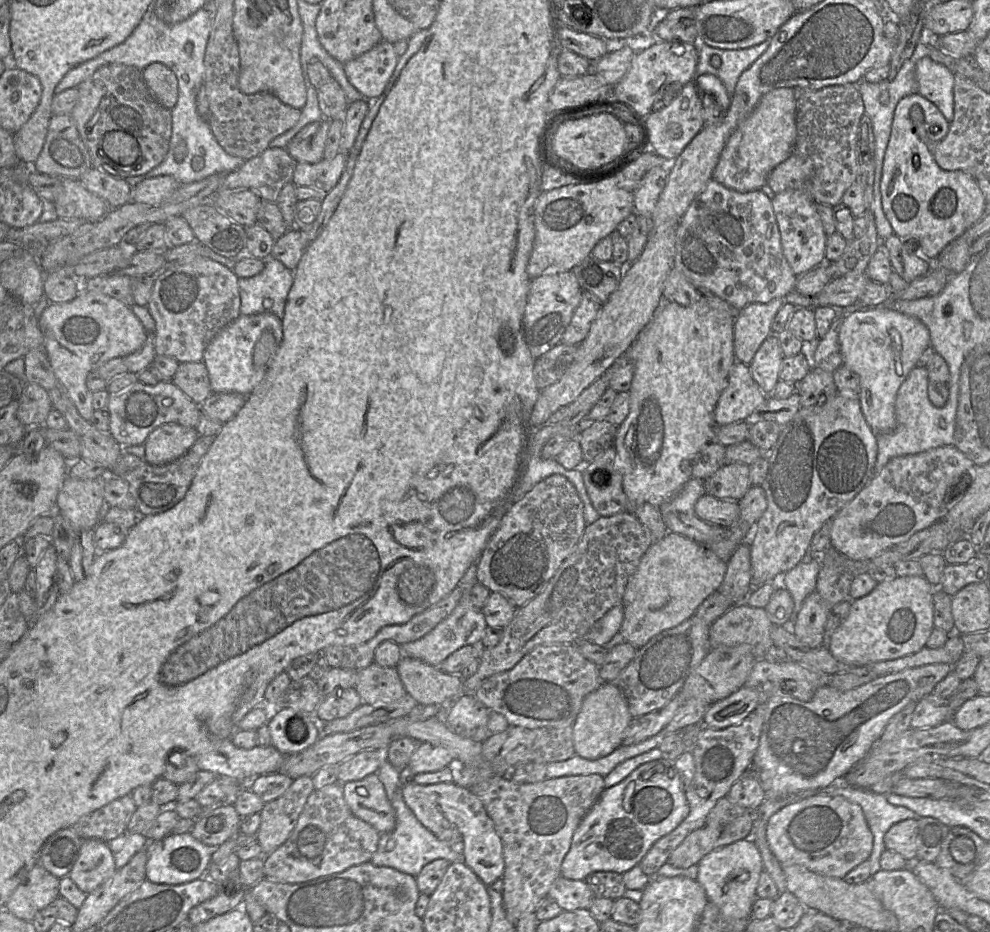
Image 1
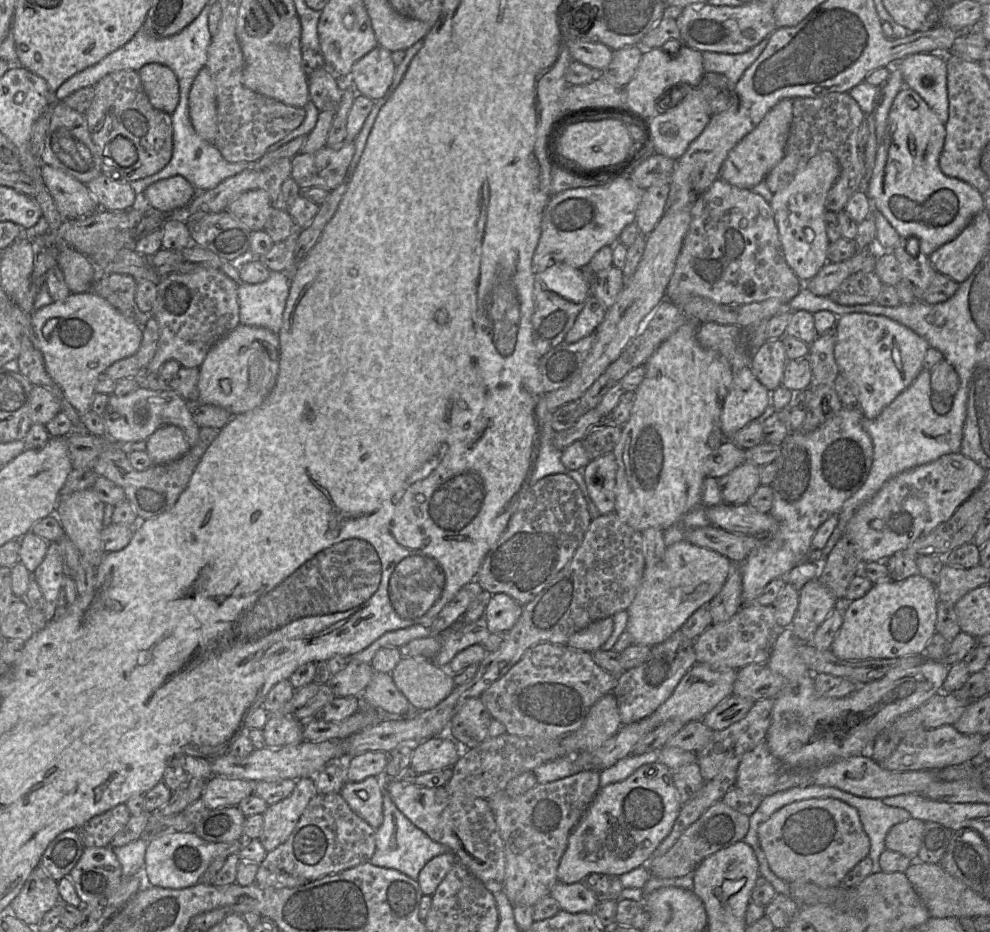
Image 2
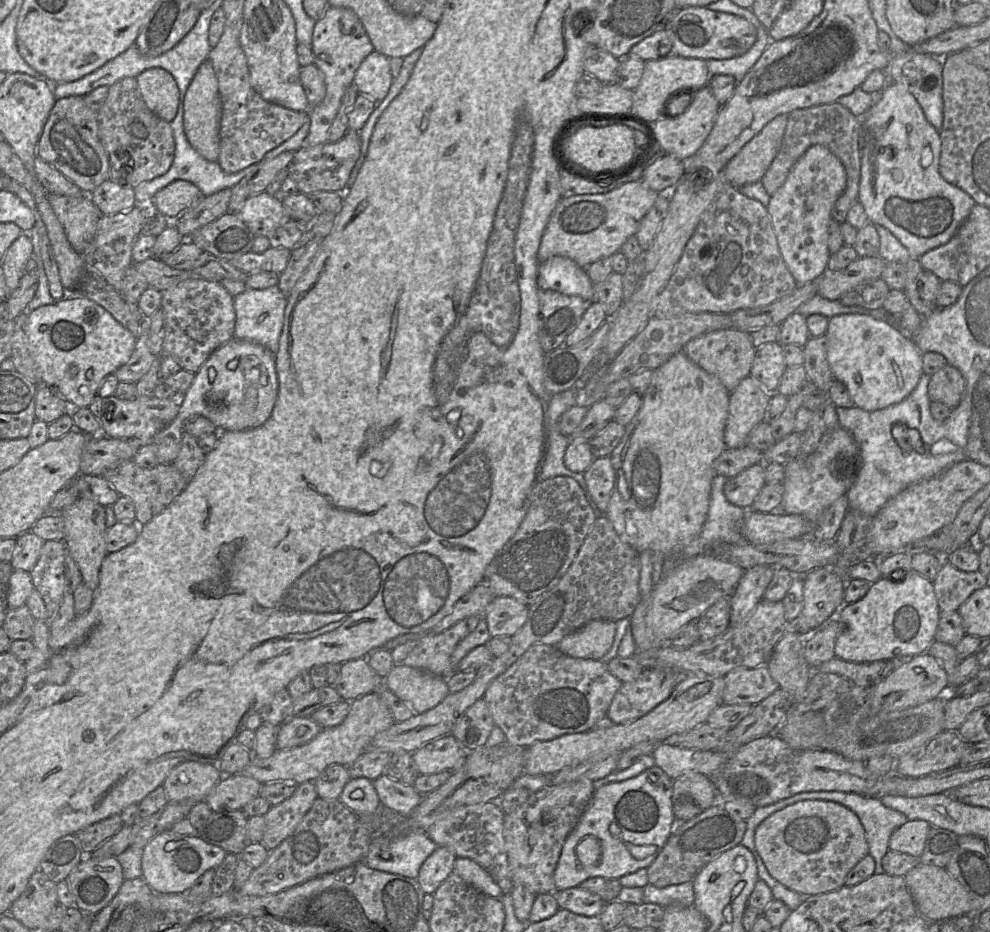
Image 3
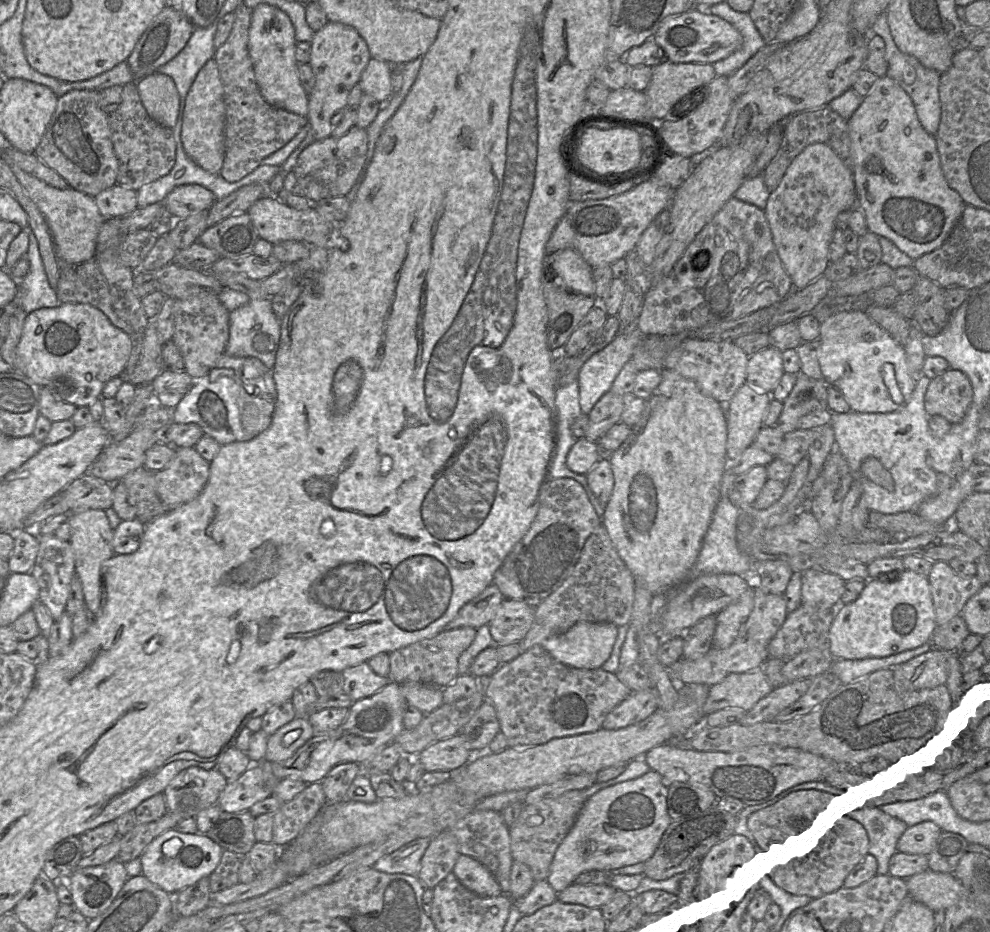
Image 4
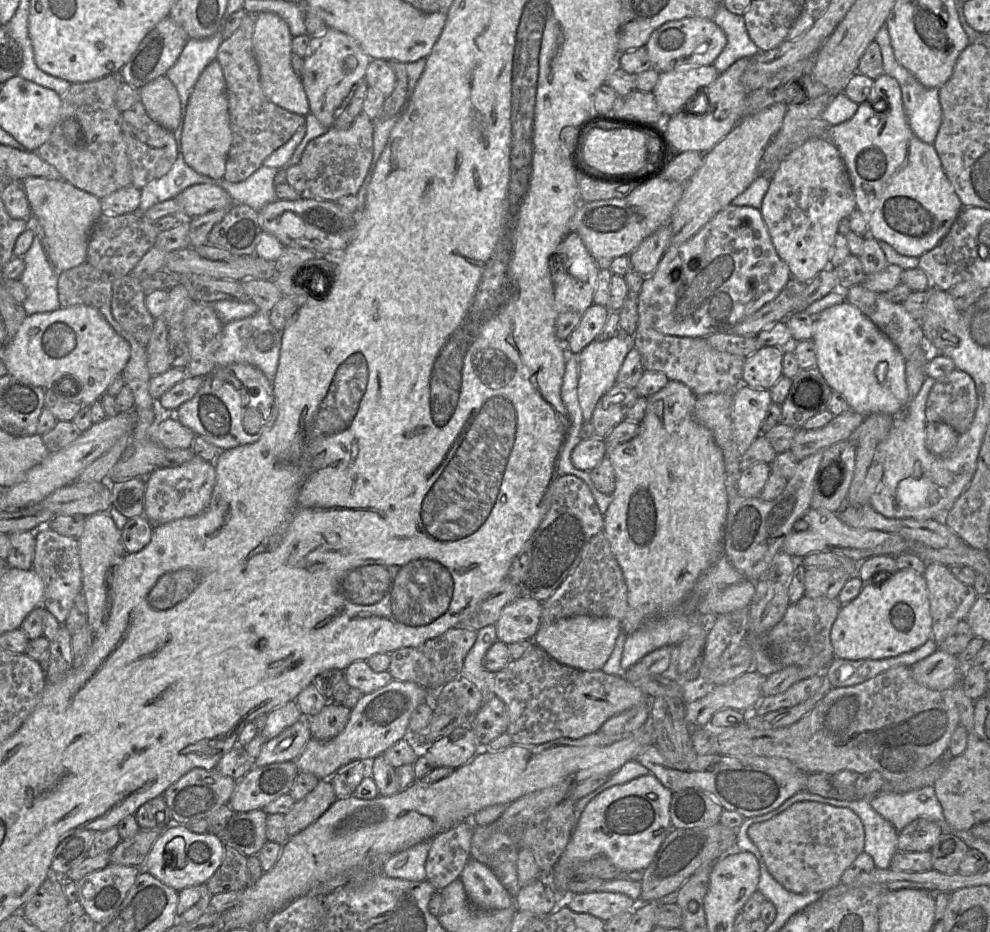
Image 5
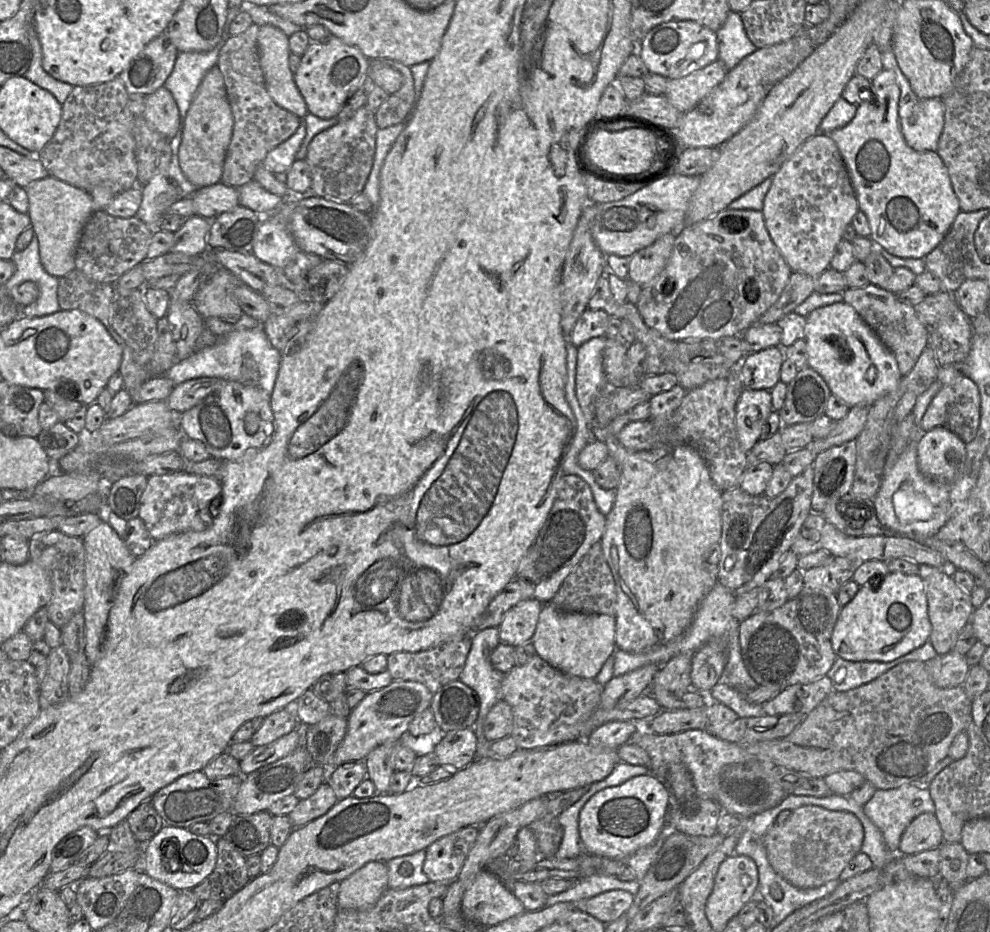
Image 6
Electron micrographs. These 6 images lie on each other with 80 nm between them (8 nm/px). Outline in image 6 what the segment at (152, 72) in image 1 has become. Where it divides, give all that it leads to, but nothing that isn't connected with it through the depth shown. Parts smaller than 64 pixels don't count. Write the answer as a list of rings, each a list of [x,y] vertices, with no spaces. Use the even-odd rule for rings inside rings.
[[[164,86],[145,96],[143,117],[148,125],[167,139],[172,139],[180,127],[180,113],[171,92]]]

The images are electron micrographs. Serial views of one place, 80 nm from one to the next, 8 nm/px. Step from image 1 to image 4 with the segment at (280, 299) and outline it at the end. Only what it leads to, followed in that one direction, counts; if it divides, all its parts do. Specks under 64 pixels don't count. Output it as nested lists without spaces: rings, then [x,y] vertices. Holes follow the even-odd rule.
[[[271,298],[251,299],[249,303],[230,312],[229,338],[224,354],[232,357],[254,357],[273,370],[281,336],[281,320],[272,309]]]

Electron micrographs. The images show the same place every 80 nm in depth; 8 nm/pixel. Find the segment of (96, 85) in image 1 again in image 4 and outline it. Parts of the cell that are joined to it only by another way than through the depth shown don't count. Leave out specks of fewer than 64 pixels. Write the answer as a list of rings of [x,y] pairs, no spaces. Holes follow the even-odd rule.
[[[132,80],[123,85],[122,101],[118,108],[109,114],[109,126],[114,152],[119,160],[118,184],[137,191],[143,185],[167,175],[172,170],[176,160],[176,141],[173,130],[162,126],[148,115],[141,102],[135,81]]]

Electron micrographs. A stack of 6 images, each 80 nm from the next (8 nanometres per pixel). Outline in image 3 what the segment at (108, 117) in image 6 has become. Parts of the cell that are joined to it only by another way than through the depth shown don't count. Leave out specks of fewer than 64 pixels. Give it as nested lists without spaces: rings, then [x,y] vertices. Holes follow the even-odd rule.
[[[84,96],[56,100],[37,144],[37,157],[62,173],[85,194],[91,194],[109,179],[110,163],[99,139],[97,111],[87,106]]]

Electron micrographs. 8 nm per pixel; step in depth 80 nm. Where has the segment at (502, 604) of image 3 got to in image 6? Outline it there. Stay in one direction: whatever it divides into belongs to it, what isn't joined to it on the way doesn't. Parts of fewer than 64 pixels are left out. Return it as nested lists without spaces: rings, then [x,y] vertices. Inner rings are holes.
[[[529,598],[509,609],[498,627],[500,641],[514,648],[530,642],[543,605],[541,601]]]

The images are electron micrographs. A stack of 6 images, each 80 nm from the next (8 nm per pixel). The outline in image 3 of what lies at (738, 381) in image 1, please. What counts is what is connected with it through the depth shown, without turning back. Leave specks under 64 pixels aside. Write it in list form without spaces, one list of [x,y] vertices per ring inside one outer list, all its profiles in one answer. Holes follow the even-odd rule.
[[[748,376],[730,394],[724,441],[727,448],[738,449],[746,445],[750,432],[768,418],[768,405],[772,393],[767,392],[753,377]]]

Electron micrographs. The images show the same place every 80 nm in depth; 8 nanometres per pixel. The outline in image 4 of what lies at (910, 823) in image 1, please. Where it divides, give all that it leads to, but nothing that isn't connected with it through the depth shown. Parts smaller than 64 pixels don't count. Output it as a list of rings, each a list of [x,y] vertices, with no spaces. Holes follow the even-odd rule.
[[[929,820],[907,825],[897,841],[896,848],[903,853],[927,856],[933,848],[940,830],[938,825]]]

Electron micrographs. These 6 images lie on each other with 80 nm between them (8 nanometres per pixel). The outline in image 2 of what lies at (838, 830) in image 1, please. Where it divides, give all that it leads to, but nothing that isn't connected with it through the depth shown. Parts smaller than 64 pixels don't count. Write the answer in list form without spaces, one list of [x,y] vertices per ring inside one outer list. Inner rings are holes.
[[[832,798],[797,801],[776,811],[758,828],[758,840],[771,871],[788,884],[811,882],[821,887],[842,885],[847,873],[868,856],[870,840],[852,806]]]

